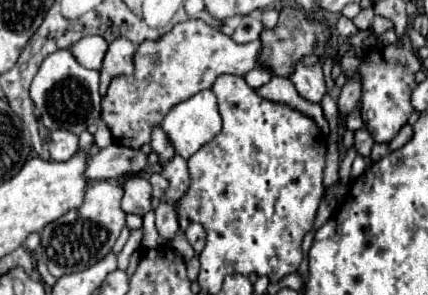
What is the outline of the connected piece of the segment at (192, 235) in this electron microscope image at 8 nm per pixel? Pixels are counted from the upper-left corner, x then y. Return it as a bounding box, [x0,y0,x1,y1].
[185,223,207,253]

